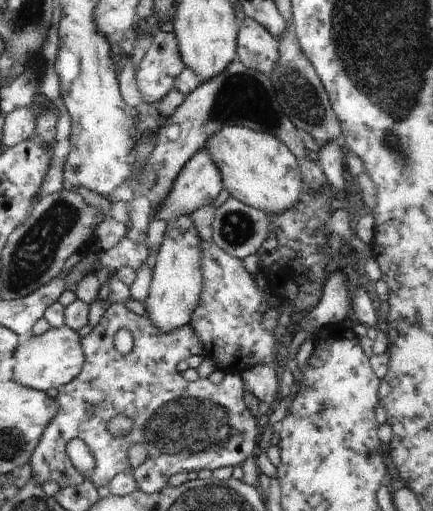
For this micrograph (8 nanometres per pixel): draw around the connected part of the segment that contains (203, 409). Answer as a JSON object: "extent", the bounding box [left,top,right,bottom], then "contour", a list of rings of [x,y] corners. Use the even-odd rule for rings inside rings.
{"extent":[30,303,258,494],"contour":[[[112,303],[112,305],[106,310],[106,313],[102,315],[101,320],[95,325],[91,333],[88,333],[87,336],[82,337],[81,339],[82,349],[86,358],[85,364],[83,368],[80,370],[80,373],[66,385],[59,387],[59,392],[55,397],[57,399],[59,408],[58,413],[52,418],[52,421],[49,423],[48,427],[45,427],[43,431],[42,437],[40,438],[40,443],[34,448],[34,451],[31,452],[30,458],[30,467],[32,468],[31,480],[36,482],[39,486],[44,486],[46,482],[56,482],[59,486],[77,486],[80,485],[85,478],[83,475],[72,465],[70,458],[67,454],[67,443],[74,439],[78,438],[84,441],[86,447],[92,452],[92,455],[96,460],[96,467],[93,469],[92,475],[90,476],[90,481],[98,488],[101,485],[104,487],[108,486],[112,481],[112,478],[119,473],[130,472],[131,466],[128,463],[128,459],[126,457],[126,453],[128,453],[128,449],[132,447],[132,445],[136,445],[136,443],[142,443],[142,445],[146,446],[148,450],[148,459],[142,465],[132,469],[131,474],[134,476],[134,479],[137,481],[138,487],[137,489],[141,489],[144,493],[153,494],[159,491],[162,491],[167,486],[167,481],[169,477],[176,473],[190,473],[190,471],[200,471],[201,469],[216,469],[217,467],[224,467],[224,465],[231,465],[233,467],[237,465],[242,465],[244,460],[252,455],[257,455],[258,451],[258,441],[256,436],[258,435],[258,430],[256,429],[256,419],[252,417],[250,410],[246,407],[246,403],[244,403],[244,388],[243,381],[238,374],[225,374],[225,378],[219,384],[213,384],[210,380],[206,378],[199,378],[196,381],[188,381],[184,379],[181,372],[178,372],[176,365],[179,362],[188,359],[193,355],[204,356],[204,348],[202,347],[202,343],[194,330],[189,326],[185,325],[184,327],[173,329],[171,332],[164,333],[161,332],[160,329],[155,328],[155,325],[152,323],[152,320],[148,316],[139,316],[132,311],[129,311],[124,304],[116,304]],[[126,328],[133,337],[133,346],[130,350],[130,353],[126,355],[122,355],[116,349],[116,346],[113,342],[114,334],[120,329]],[[89,407],[96,407],[96,412],[94,415],[90,415],[88,413]],[[118,414],[126,414],[130,416],[134,420],[133,430],[125,436],[114,437],[110,435],[107,430],[107,421]]]}

